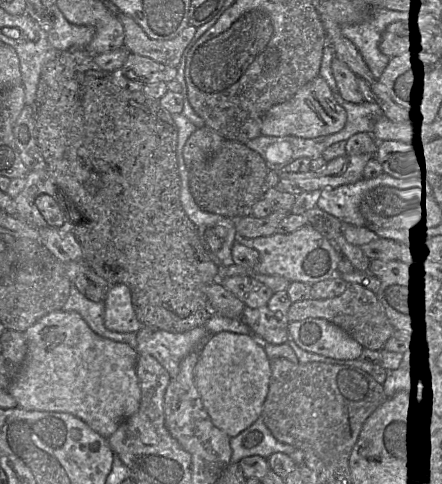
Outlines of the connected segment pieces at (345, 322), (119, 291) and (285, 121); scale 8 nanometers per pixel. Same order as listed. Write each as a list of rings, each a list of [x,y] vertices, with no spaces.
[[[348,283],[345,291],[334,298],[308,299],[291,304],[289,322],[306,318],[322,318],[340,327],[364,348],[381,351],[395,329],[390,323],[377,295],[358,283]]]
[[[125,284],[110,285],[104,304],[104,324],[110,331],[137,333],[142,328],[132,304],[131,291]]]
[[[318,76],[288,101],[275,105],[266,113],[261,127],[263,136],[296,136],[313,139],[341,131],[346,124],[346,112],[335,101],[326,81]]]

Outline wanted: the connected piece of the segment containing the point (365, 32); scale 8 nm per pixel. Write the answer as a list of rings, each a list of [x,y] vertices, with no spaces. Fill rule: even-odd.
[[[373,8],[371,15],[362,22],[340,25],[342,35],[355,45],[376,81],[391,59],[379,50],[383,32],[389,24],[410,22],[411,18],[404,12]]]

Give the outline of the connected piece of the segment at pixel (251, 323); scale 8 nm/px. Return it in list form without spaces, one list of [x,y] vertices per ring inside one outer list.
[[[267,306],[245,307],[241,320],[260,341],[270,344],[284,344],[290,339],[287,326],[280,322]]]

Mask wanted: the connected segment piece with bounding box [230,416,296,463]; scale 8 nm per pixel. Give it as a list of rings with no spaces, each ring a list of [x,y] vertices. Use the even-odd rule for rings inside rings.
[[[260,416],[250,427],[238,436],[231,438],[231,463],[239,463],[250,456],[261,456],[268,459],[274,453],[292,455],[295,447],[279,442],[266,427]]]

